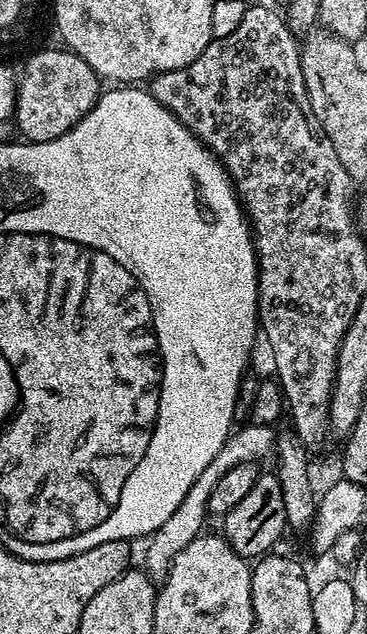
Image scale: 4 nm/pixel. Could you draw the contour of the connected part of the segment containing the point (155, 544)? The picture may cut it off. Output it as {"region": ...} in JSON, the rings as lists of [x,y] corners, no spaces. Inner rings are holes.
{"region":[[[255,423],[259,425],[247,425],[243,429],[230,434],[223,449],[215,455],[215,459],[207,465],[203,473],[192,483],[187,496],[180,503],[179,508],[160,526],[160,529],[153,532],[148,538],[147,553],[145,555],[144,568],[150,578],[161,579],[168,574],[173,558],[183,551],[198,535],[204,530],[203,521],[208,516],[208,504],[210,493],[218,483],[220,477],[235,465],[249,462],[260,462],[261,459],[269,456],[276,448],[276,430],[267,423]]]}

